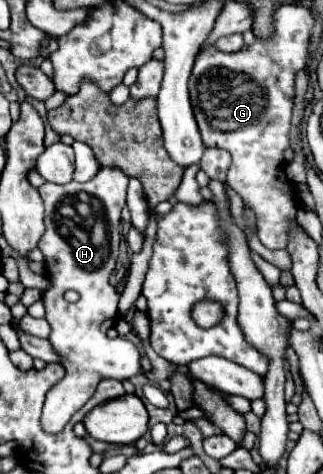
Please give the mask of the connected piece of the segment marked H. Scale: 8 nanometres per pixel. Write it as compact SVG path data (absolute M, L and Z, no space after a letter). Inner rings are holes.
M101 168L95 178L91 178L85 184L69 182L69 184L43 184L39 188L39 194L45 202L45 232L39 240L39 250L45 256L45 278L51 282L47 290L43 290L43 304L45 304L45 320L51 326L49 342L55 350L55 354L61 358L61 366L65 368L63 380L59 380L49 392L43 406L43 430L49 434L57 434L63 430L63 426L71 420L71 416L83 408L83 404L93 396L97 384L107 378L125 380L137 374L143 374L143 368L139 364L139 350L133 342L125 338L114 339L107 336L107 330L117 320L117 304L119 294L109 284L109 276L115 268L117 256L119 256L119 240L121 240L121 208L125 206L125 194L127 194L127 182L129 178L117 170L117 168ZM65 290L77 290L81 294L79 302L75 304L63 304L63 292Z

